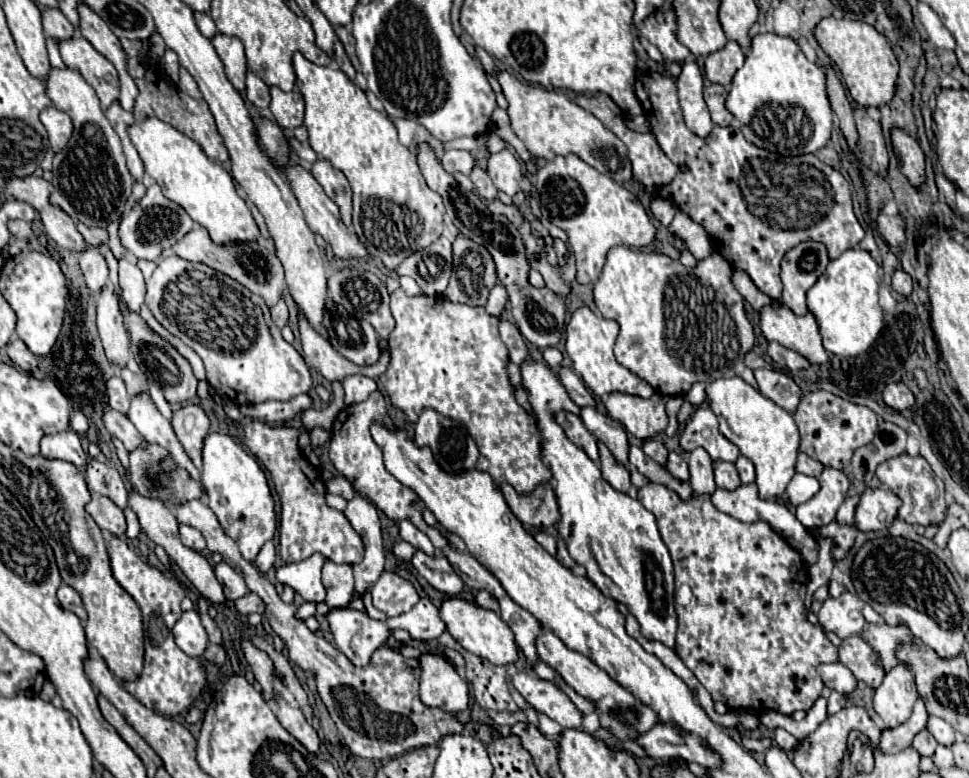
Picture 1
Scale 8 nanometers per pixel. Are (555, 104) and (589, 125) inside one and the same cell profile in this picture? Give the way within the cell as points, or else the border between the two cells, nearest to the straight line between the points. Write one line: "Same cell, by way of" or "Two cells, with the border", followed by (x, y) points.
Same cell, by way of (573, 110)

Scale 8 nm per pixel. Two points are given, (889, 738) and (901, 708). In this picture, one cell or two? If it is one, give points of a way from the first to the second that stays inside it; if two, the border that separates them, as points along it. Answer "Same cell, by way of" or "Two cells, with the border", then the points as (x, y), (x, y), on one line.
Two cells, with the border (885, 728), (894, 728), (904, 723), (904, 721), (907, 721), (911, 717), (914, 705), (917, 703), (917, 700), (919, 698)

